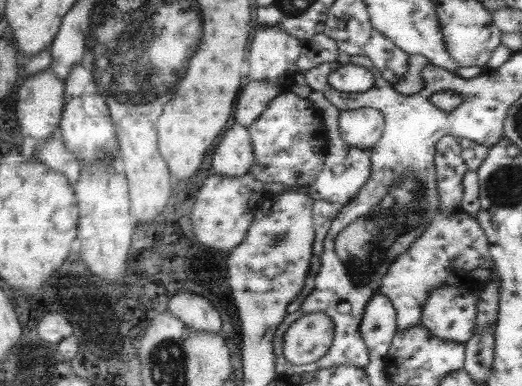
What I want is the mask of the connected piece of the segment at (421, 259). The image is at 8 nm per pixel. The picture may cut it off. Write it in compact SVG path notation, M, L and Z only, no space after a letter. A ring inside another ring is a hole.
M438 212L424 228L422 236L416 238L404 253L399 253L380 280L379 293L390 299L397 313L396 331L420 324L428 292L444 284L467 289L463 278L478 267L494 267L486 234L478 221L468 213L446 217Z

